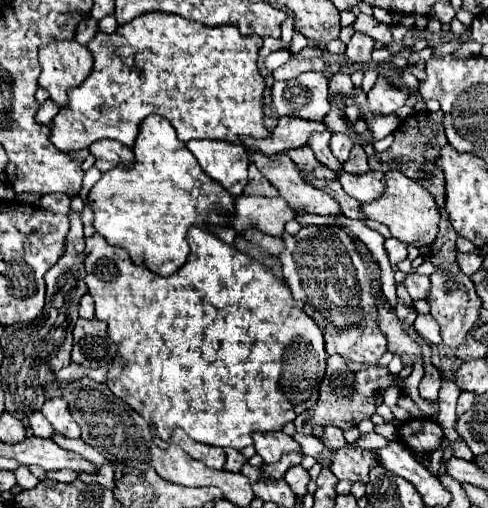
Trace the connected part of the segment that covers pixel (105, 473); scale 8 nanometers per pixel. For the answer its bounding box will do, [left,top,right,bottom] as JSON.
[78,465,115,490]

